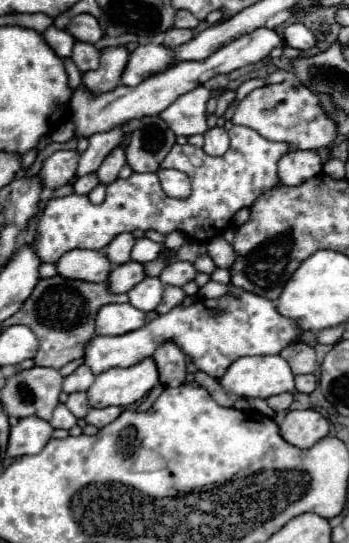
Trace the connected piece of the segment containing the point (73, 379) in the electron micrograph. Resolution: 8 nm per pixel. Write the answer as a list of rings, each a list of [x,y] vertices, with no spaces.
[[[83,364],[83,366],[79,366],[73,374],[69,374],[69,376],[63,380],[63,392],[65,392],[65,394],[85,392],[85,390],[93,384],[93,380],[95,380],[93,372]]]

